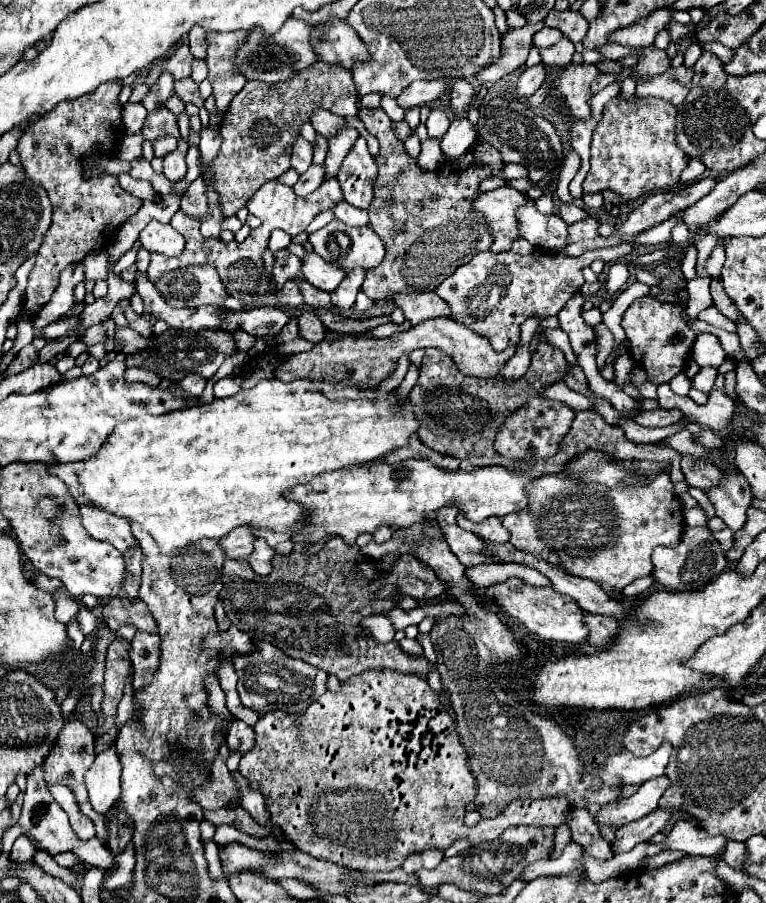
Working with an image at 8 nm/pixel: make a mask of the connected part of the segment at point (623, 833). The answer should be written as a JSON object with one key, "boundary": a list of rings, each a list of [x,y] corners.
{"boundary":[[[661,808],[661,810],[655,810],[655,812],[647,814],[641,820],[635,820],[635,822],[629,822],[629,824],[621,826],[617,830],[617,840],[615,840],[613,848],[617,852],[627,852],[641,842],[649,842],[651,836],[655,836],[657,832],[667,828],[669,820],[673,816],[679,816],[679,814],[685,814],[685,812],[683,810],[663,810]]]}

